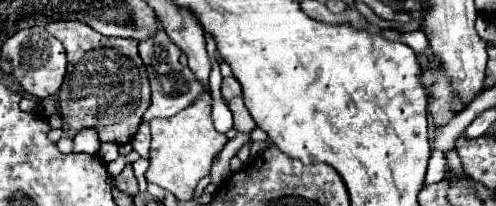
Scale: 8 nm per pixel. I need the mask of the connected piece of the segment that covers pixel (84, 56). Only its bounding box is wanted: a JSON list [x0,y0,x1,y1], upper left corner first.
[46,22,150,144]

